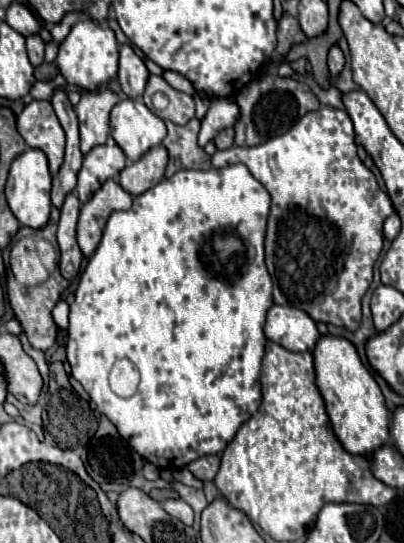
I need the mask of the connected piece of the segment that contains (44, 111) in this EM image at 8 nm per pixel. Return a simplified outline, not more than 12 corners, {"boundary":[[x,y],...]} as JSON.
{"boundary":[[31,100],[17,128],[59,172],[65,132],[49,100]]}

